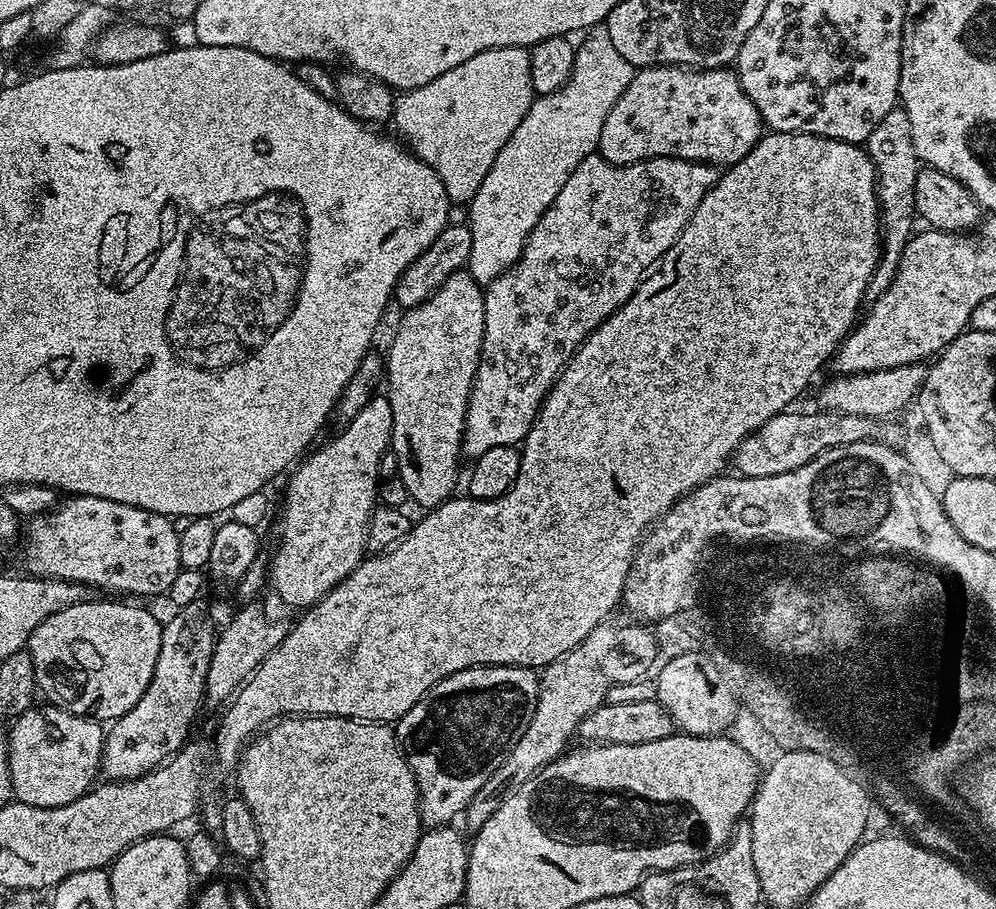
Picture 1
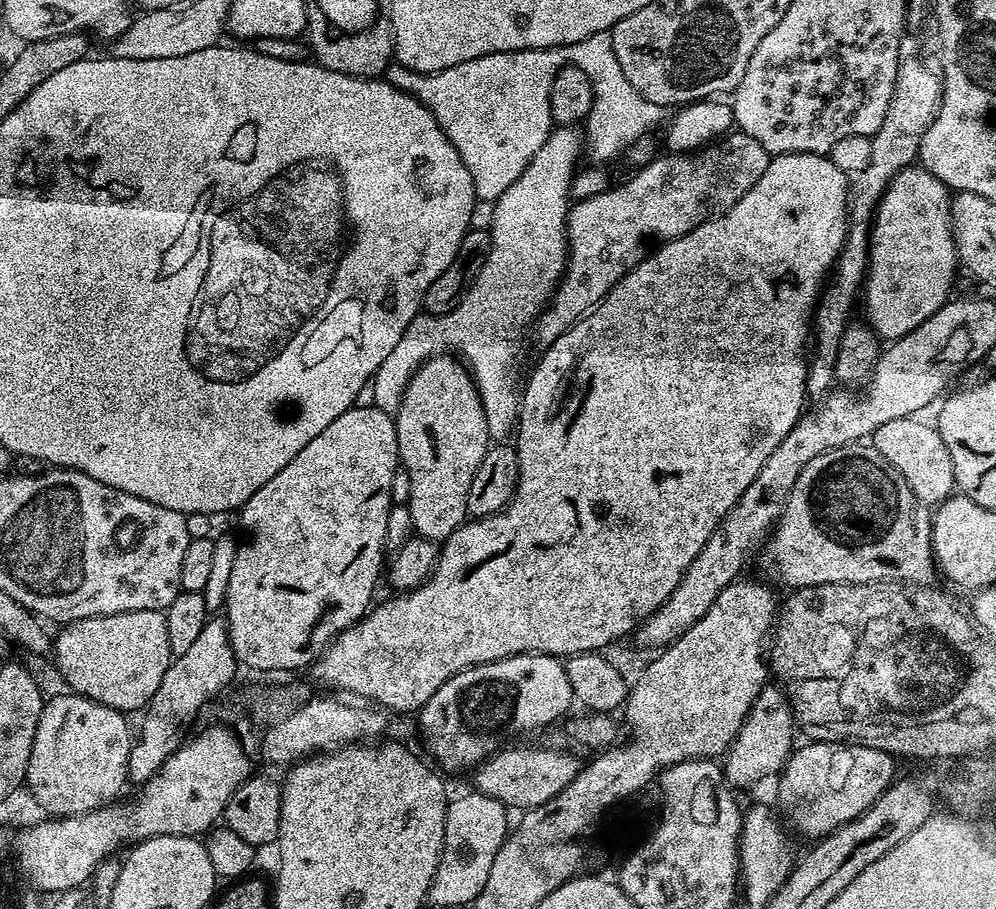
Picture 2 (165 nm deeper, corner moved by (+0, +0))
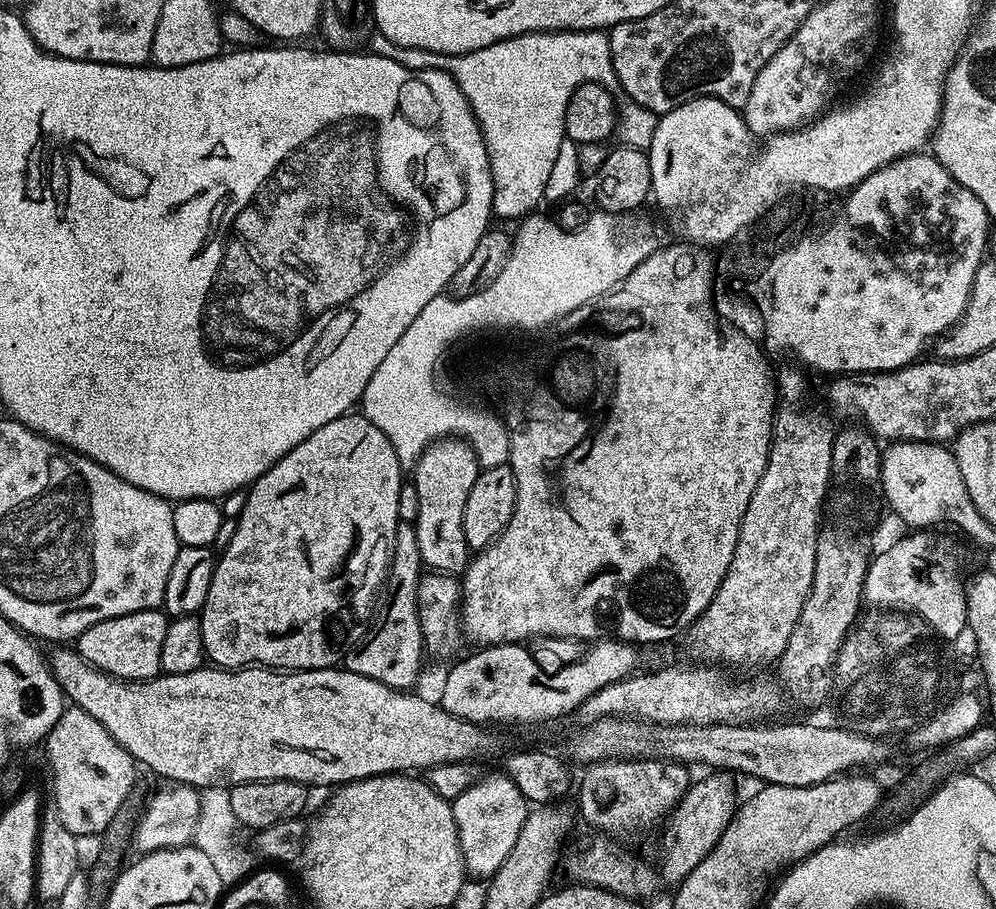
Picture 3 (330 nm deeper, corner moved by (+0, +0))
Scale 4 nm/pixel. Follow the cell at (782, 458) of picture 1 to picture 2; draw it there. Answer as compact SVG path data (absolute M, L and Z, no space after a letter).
M903 416L885 422L871 434L870 443L902 474L903 480L922 504L935 506L947 499L955 489L953 466L950 465L950 456L946 453L945 443L935 425L920 419Z

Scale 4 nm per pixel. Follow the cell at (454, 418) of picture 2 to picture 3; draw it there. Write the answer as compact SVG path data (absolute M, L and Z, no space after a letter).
M458 438L434 442L420 456L414 469L418 492L418 514L414 523L425 569L459 577L468 567L470 549L464 533L466 498L470 498L470 489L481 470L471 444Z

